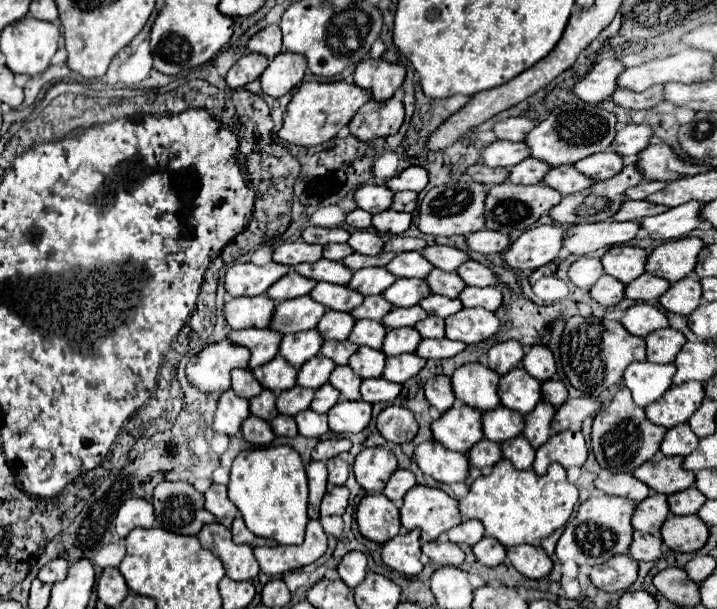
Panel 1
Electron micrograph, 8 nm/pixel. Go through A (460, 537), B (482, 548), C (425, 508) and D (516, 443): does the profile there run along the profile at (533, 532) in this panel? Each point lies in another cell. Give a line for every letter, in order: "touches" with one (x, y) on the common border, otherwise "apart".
A: touches (479, 521)
B: touches (496, 539)
C: touches (459, 510)
D: touches (514, 465)

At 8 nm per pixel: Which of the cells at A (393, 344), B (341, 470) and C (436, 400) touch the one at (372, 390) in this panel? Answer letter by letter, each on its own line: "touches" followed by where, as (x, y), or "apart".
A: apart
B: apart
C: apart

